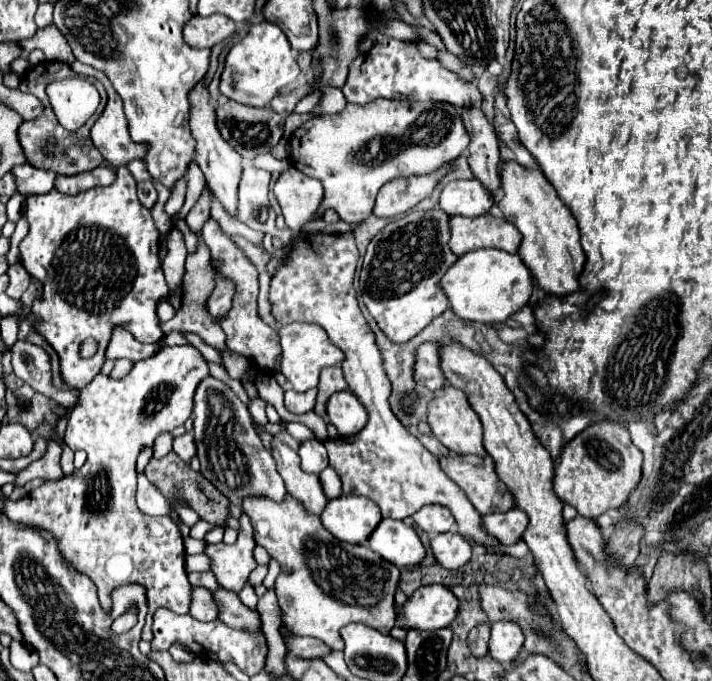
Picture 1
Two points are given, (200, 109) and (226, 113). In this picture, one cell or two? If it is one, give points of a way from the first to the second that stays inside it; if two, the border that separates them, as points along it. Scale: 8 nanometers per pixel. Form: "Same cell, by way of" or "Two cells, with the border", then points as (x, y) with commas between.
Two cells, with the border (215, 105), (216, 124), (221, 137), (241, 155), (244, 162)

